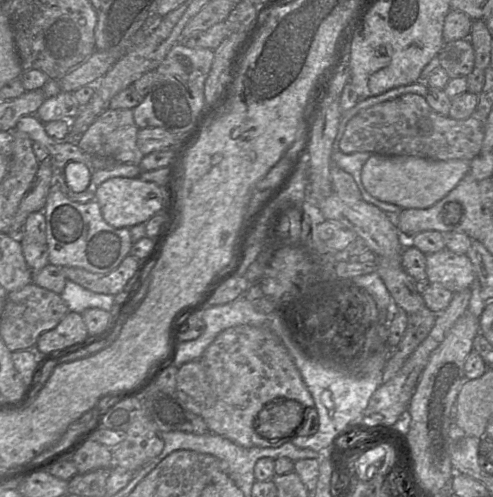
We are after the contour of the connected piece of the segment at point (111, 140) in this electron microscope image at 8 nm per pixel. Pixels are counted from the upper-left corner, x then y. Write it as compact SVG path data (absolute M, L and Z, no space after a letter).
M107 109L77 142L85 153L138 165L143 153L137 145L138 126L133 109Z

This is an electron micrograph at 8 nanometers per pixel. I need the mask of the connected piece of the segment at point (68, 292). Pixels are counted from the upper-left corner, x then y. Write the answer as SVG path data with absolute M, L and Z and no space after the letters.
M68 279L60 296L70 312L82 313L88 308L101 308L113 314L118 307L115 295L92 292Z

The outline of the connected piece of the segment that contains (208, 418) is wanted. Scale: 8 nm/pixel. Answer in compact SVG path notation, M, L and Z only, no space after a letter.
M247 324L220 332L199 360L178 367L176 394L204 420L208 430L243 447L279 447L297 435L307 435L317 417L314 401L287 348L269 329Z

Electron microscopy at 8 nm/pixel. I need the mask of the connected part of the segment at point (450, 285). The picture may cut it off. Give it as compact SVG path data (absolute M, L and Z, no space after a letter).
M447 248L426 255L426 274L428 283L440 284L452 293L470 288L475 279L468 256Z

